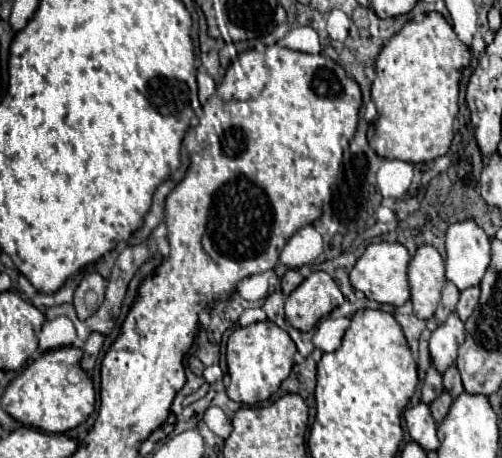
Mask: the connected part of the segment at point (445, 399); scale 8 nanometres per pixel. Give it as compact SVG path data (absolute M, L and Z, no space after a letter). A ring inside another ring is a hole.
M443 392L443 394L441 394L441 396L431 404L431 416L435 418L437 424L447 416L451 402L453 402L453 398L451 398L447 392Z

